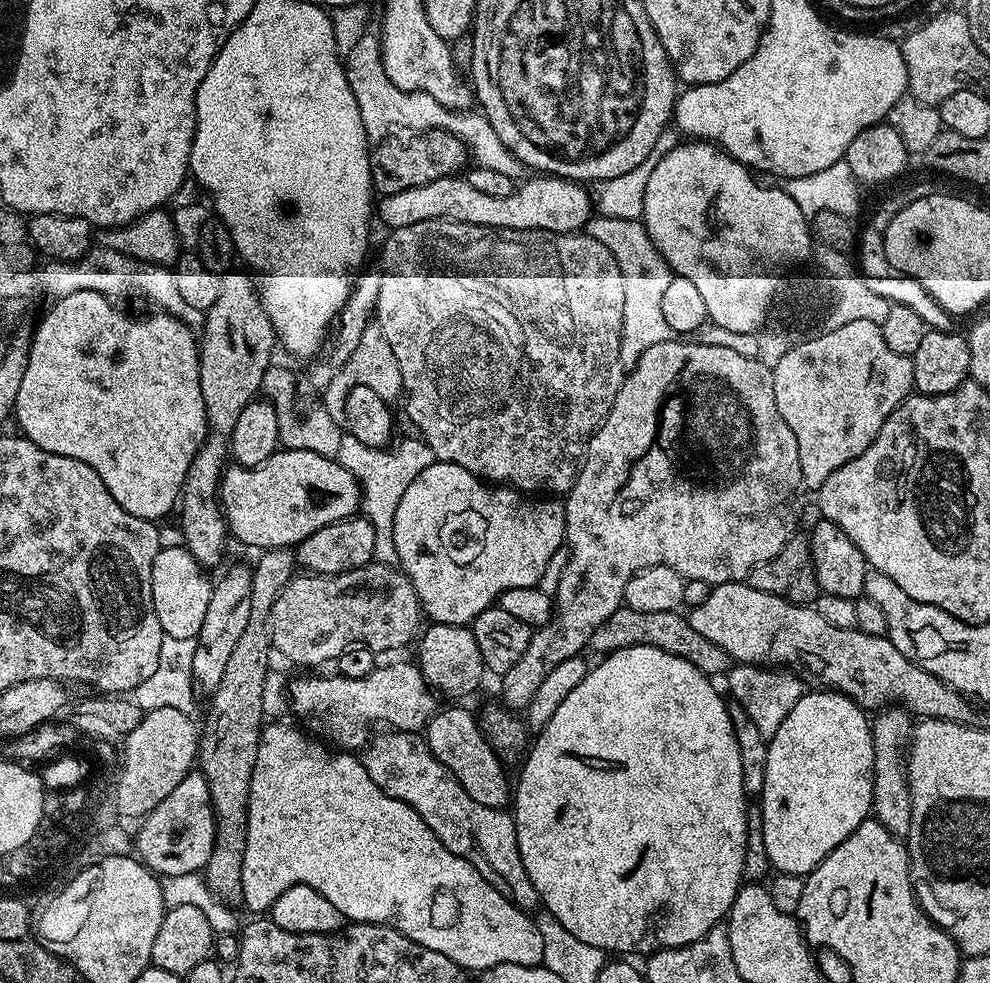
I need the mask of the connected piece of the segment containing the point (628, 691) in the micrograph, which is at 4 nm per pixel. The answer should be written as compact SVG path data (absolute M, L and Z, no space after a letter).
M634 645L607 653L601 660L604 661L597 668L596 665L589 667L586 678L582 678L582 682L570 690L570 695L563 700L562 706L558 706L554 718L539 729L537 736L540 737L531 741L523 757L524 769L520 772L520 781L514 784L514 819L522 866L526 866L530 882L534 882L543 911L566 926L574 938L582 938L582 942L590 946L601 948L608 954L651 954L661 948L686 946L702 938L706 930L727 917L744 880L749 801L742 782L742 758L734 738L733 713L728 712L719 690L712 685L715 683L708 676L672 653L654 646Z

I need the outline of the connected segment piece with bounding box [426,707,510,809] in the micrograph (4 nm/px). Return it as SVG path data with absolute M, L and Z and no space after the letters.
M441 707L426 725L426 739L430 750L454 774L454 778L482 806L507 809L510 804L510 780L504 773L505 761L497 756L480 729L479 719L464 708Z

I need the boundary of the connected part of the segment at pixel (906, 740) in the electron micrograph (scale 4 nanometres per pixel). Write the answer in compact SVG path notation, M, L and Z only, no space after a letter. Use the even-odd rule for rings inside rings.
M899 706L881 708L871 717L874 746L874 790L871 815L890 834L907 838L910 834L910 786L906 767L906 749L912 738L913 717L908 709ZM876 716L876 717L875 717Z

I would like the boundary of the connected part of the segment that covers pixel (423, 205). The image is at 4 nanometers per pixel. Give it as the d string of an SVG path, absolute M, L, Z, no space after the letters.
M540 174L532 179L536 180L526 181L521 188L520 185L513 187L512 192L506 198L494 198L491 194L478 194L478 190L474 190L474 186L470 186L470 182L463 175L438 178L434 182L426 182L417 188L407 188L393 196L383 197L378 204L378 220L389 230L402 226L414 226L414 222L423 220L453 220L487 228L513 228L514 230L538 230L540 228L544 232L579 233L585 227L589 217L593 215L593 201L589 198L588 201L576 189L579 187L573 181L547 174Z

